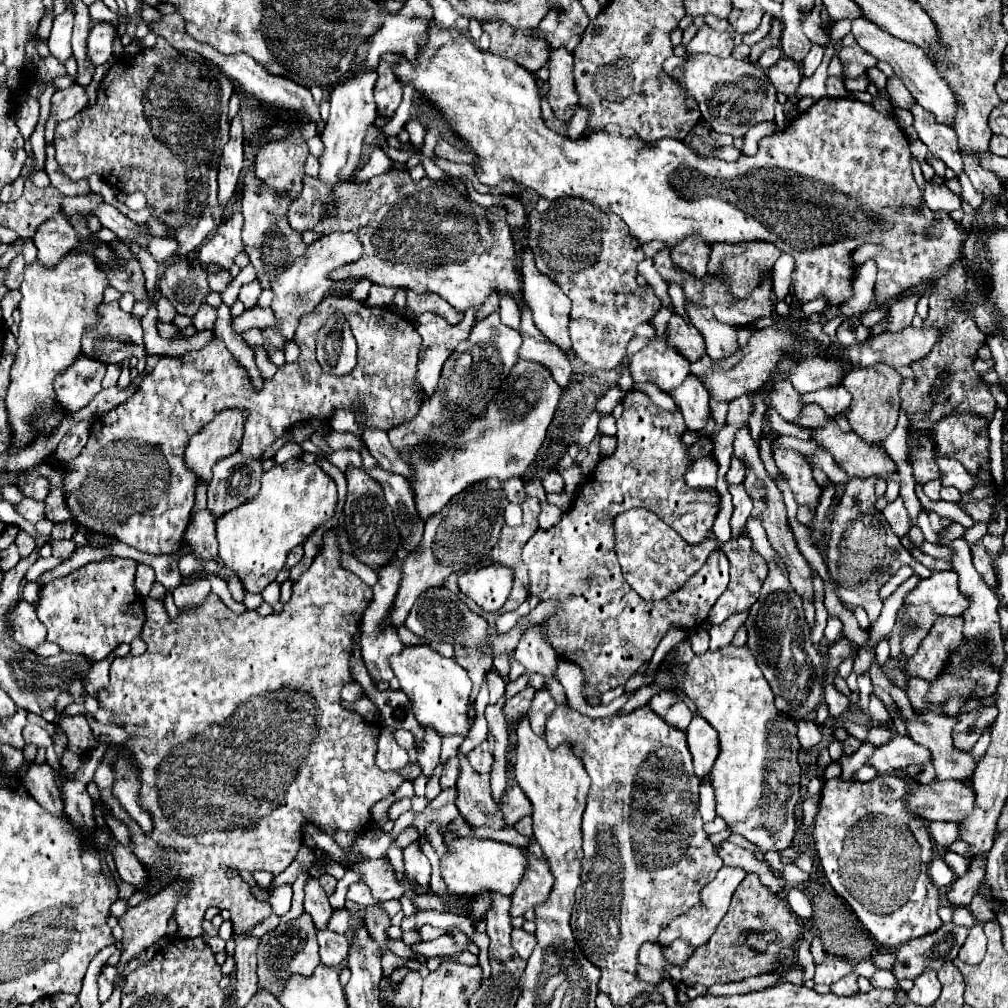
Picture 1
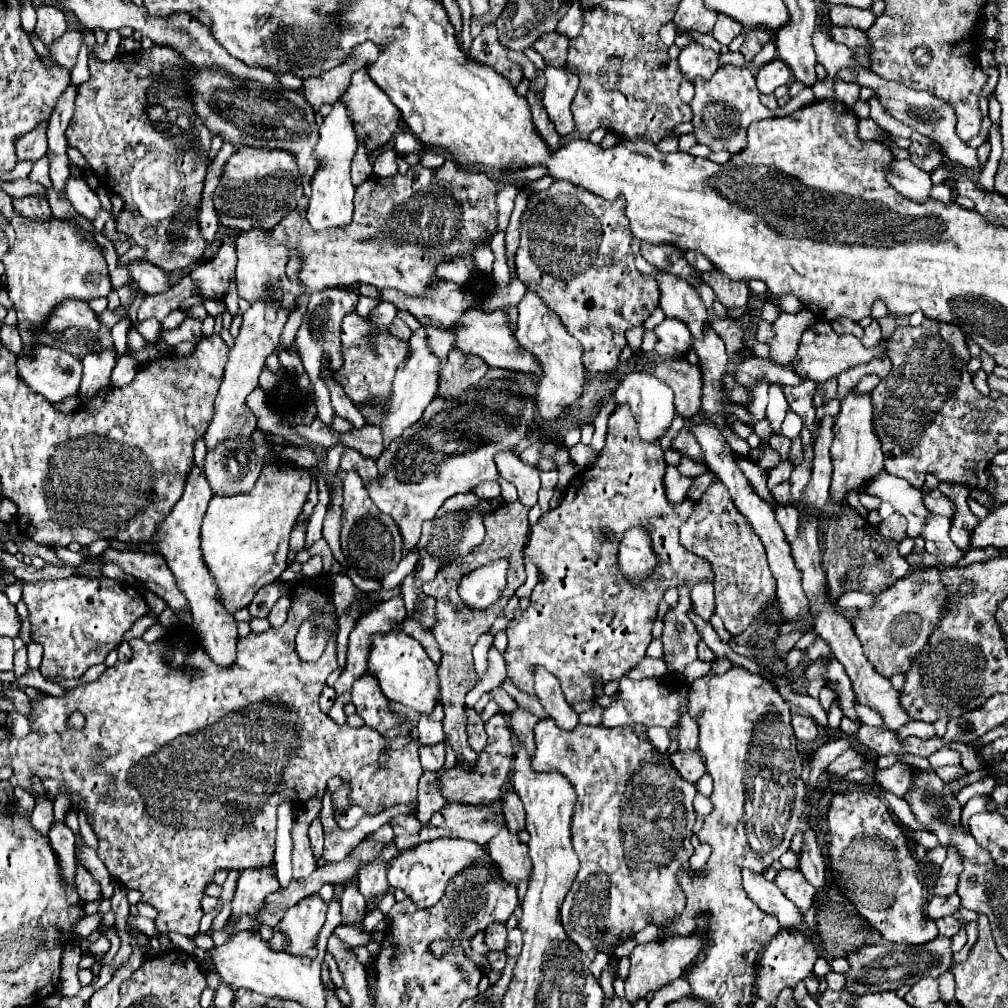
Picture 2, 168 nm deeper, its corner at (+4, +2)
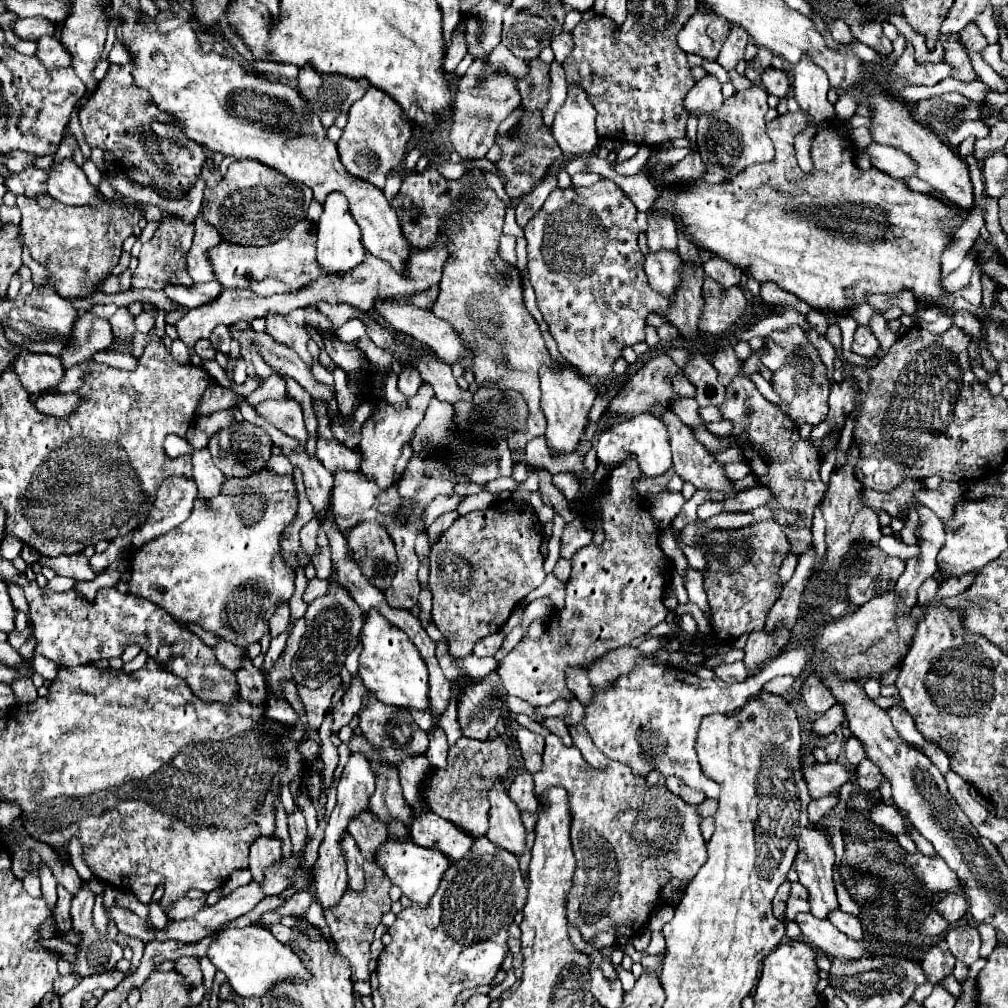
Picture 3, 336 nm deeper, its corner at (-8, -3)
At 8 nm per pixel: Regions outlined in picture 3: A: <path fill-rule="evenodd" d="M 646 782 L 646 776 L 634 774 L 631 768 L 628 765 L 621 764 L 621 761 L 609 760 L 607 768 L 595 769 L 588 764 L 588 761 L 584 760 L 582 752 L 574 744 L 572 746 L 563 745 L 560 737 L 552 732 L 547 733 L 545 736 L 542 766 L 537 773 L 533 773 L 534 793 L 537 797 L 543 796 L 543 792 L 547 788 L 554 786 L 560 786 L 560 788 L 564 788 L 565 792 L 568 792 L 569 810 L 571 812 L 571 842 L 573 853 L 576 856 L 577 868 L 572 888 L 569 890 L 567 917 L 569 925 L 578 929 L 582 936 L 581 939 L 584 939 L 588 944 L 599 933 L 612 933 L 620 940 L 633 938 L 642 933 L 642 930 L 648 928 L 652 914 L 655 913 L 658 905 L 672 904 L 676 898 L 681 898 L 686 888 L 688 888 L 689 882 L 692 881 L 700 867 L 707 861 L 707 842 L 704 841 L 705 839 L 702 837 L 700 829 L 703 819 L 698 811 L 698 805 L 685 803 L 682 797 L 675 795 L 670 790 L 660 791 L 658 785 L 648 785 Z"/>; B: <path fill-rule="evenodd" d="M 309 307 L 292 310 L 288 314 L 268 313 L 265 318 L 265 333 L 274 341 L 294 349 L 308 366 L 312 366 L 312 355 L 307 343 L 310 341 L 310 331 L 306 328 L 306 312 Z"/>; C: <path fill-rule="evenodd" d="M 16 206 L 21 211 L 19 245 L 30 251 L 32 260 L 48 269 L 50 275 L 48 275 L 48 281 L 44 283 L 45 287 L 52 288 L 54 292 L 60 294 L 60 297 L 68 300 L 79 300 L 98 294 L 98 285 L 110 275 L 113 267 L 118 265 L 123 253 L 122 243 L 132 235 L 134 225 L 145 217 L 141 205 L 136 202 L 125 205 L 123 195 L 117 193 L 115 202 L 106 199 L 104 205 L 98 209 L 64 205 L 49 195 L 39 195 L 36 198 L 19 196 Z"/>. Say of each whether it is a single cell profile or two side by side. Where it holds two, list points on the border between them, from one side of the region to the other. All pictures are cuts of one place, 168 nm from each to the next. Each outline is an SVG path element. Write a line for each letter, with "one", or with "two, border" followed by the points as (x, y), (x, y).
A: one
B: one
C: one

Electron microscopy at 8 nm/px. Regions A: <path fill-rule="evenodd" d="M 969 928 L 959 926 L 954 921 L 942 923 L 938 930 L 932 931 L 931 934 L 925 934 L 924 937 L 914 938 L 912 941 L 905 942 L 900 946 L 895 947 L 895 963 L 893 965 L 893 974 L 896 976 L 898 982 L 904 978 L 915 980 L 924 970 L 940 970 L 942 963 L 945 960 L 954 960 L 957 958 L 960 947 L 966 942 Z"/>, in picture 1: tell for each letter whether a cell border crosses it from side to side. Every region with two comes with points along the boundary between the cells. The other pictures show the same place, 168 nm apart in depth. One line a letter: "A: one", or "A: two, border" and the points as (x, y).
A: one

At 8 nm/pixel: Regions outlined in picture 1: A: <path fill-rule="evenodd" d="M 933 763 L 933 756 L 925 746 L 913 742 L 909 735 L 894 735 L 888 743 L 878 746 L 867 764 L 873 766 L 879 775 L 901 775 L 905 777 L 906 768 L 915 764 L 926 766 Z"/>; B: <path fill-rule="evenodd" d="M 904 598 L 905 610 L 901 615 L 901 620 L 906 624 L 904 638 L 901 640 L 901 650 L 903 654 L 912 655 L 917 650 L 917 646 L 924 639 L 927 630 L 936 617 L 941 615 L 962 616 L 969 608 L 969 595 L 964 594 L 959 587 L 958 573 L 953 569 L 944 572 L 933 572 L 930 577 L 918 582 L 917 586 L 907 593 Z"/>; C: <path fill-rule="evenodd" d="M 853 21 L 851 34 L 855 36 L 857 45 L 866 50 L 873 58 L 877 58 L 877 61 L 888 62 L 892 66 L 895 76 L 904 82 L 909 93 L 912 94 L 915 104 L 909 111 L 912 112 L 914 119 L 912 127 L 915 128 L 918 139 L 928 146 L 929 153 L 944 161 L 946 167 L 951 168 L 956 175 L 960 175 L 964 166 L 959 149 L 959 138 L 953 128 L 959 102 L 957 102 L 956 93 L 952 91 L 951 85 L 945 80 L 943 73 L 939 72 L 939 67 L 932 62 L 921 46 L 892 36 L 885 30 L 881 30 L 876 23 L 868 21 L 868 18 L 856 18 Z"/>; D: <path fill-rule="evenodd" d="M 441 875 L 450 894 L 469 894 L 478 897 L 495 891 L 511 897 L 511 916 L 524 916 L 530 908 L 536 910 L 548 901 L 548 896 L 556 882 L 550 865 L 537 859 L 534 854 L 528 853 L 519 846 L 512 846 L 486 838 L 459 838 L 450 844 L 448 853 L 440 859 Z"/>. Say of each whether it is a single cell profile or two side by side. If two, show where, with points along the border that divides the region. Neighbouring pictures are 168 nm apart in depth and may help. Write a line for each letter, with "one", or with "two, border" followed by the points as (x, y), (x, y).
A: one
B: one
C: two, border (915, 103), (922, 106), (940, 123), (952, 127)
D: two, border (528, 853), (527, 868), (511, 896)

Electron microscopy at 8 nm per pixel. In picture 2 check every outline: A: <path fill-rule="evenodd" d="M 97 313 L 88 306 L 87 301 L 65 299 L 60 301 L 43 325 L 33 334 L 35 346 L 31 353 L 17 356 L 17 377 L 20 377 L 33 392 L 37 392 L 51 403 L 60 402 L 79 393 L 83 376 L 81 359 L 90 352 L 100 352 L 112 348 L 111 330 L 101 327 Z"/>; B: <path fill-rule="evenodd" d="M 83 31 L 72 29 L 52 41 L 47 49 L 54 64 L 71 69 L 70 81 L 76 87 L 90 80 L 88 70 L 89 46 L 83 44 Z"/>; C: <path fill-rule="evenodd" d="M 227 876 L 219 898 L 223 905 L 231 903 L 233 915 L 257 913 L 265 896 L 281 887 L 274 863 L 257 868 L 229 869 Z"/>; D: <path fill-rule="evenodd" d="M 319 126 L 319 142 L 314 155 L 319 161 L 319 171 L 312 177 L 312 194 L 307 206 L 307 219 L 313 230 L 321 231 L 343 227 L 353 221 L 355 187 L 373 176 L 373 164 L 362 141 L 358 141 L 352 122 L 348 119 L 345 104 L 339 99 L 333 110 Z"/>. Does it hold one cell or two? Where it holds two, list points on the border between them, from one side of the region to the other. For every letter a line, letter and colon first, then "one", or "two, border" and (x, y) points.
A: two, border (35, 345), (59, 347), (80, 359)
B: two, border (83, 44), (77, 51), (76, 60), (71, 69)
C: two, border (239, 870), (236, 886), (231, 902)
D: two, border (359, 141), (350, 163), (350, 180), (355, 186)

